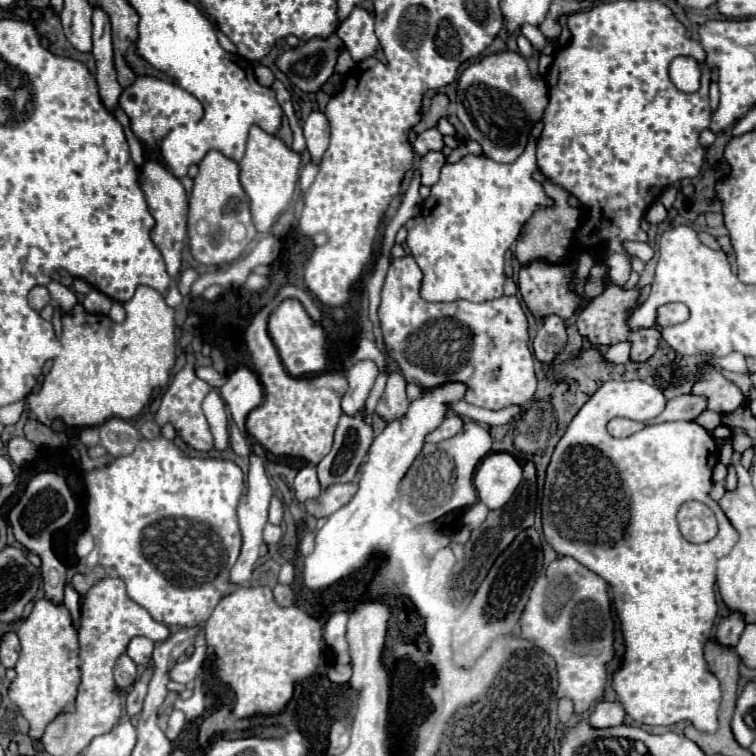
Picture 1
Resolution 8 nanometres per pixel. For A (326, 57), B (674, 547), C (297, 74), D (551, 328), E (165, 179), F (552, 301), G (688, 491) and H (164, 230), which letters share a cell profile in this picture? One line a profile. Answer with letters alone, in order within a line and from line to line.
A C
B G
D
E H
F

